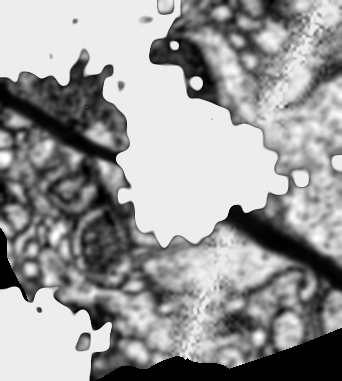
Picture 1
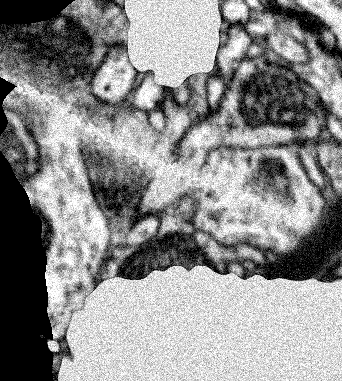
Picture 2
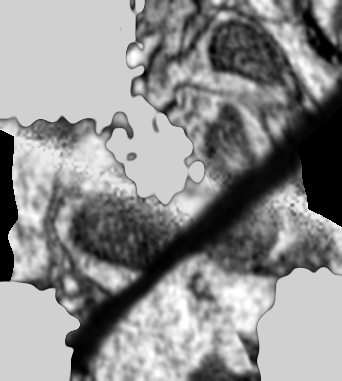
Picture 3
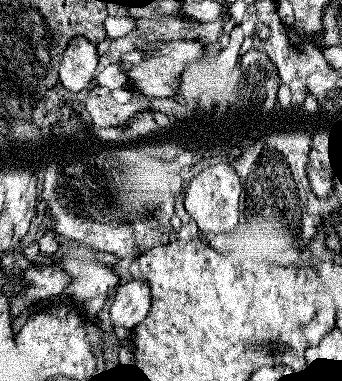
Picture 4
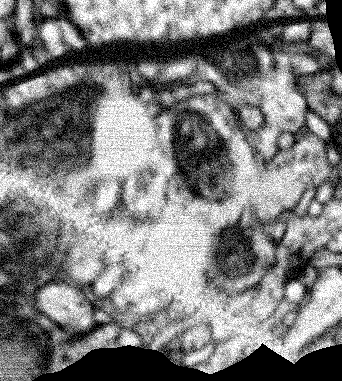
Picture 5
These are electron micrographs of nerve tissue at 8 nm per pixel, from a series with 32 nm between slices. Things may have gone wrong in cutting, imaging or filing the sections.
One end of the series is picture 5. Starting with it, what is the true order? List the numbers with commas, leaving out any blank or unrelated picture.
5, 1, 4, 2, 3

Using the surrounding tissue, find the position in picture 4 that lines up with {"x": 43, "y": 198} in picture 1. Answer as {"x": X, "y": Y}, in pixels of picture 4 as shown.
{"x": 204, "y": 48}

